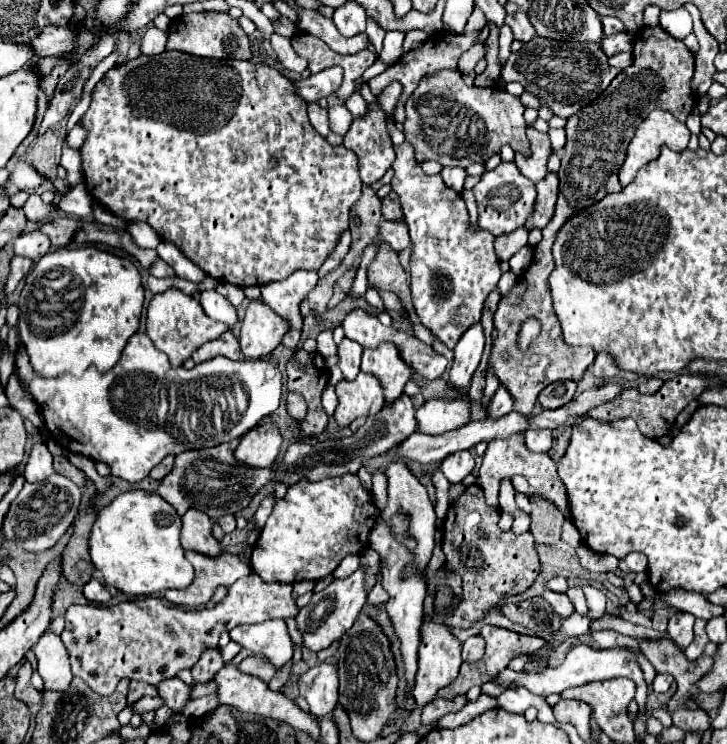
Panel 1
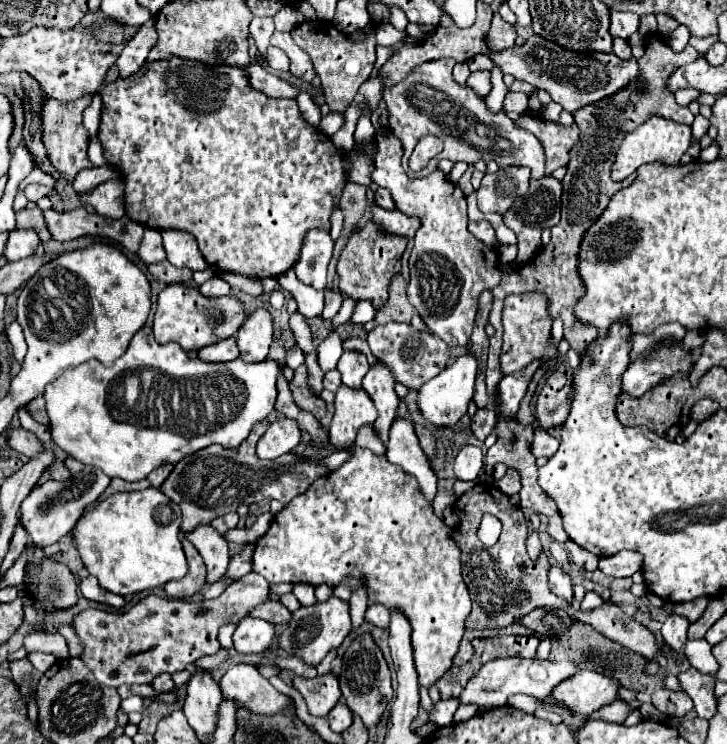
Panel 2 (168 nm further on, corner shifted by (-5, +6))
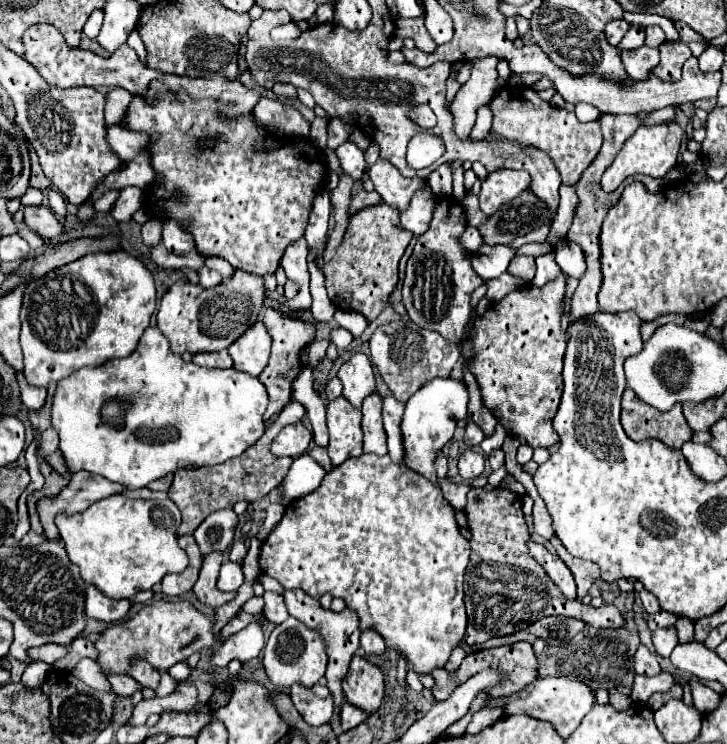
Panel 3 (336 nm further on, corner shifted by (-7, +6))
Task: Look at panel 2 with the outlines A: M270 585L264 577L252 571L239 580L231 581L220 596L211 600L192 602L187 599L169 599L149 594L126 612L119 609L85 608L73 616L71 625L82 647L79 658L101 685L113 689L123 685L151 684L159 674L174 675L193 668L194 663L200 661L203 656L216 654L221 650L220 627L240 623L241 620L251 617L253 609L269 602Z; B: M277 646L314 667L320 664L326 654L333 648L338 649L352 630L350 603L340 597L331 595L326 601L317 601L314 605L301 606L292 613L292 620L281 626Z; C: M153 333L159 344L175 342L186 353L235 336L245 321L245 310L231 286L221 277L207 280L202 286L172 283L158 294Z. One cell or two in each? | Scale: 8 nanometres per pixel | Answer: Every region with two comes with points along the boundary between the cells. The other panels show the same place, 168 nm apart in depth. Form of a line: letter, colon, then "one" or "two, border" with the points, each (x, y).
A: one
B: one
C: two, border (199, 287), (198, 289), (210, 298), (227, 295), (232, 292)

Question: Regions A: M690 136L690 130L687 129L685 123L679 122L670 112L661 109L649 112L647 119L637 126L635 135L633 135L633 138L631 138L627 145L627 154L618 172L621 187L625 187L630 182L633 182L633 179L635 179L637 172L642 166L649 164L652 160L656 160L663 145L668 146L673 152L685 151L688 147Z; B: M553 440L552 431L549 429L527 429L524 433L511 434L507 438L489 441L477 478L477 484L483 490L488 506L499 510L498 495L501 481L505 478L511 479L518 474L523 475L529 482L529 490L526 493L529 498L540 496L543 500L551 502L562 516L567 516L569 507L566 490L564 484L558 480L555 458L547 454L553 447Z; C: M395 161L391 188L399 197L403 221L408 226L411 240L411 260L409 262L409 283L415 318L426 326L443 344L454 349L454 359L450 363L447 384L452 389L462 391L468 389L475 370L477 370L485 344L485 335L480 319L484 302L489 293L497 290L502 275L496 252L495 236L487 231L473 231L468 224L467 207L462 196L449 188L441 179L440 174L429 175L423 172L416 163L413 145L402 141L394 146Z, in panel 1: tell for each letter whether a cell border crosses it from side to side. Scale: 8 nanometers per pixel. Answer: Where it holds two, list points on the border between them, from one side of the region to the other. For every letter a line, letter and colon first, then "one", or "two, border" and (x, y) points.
A: one
B: two, border (524, 433), (524, 443), (532, 451), (546, 453)
C: two, border (479, 323), (474, 323), (459, 338), (453, 348)

